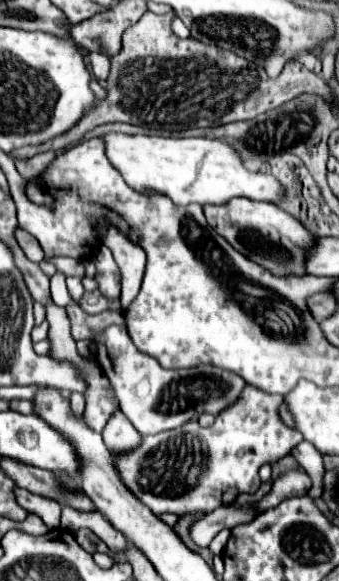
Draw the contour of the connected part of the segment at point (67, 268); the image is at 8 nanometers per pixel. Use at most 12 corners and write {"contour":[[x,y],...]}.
{"contour":[[52,257],[56,269],[66,276],[85,277],[85,266],[70,257]]}

